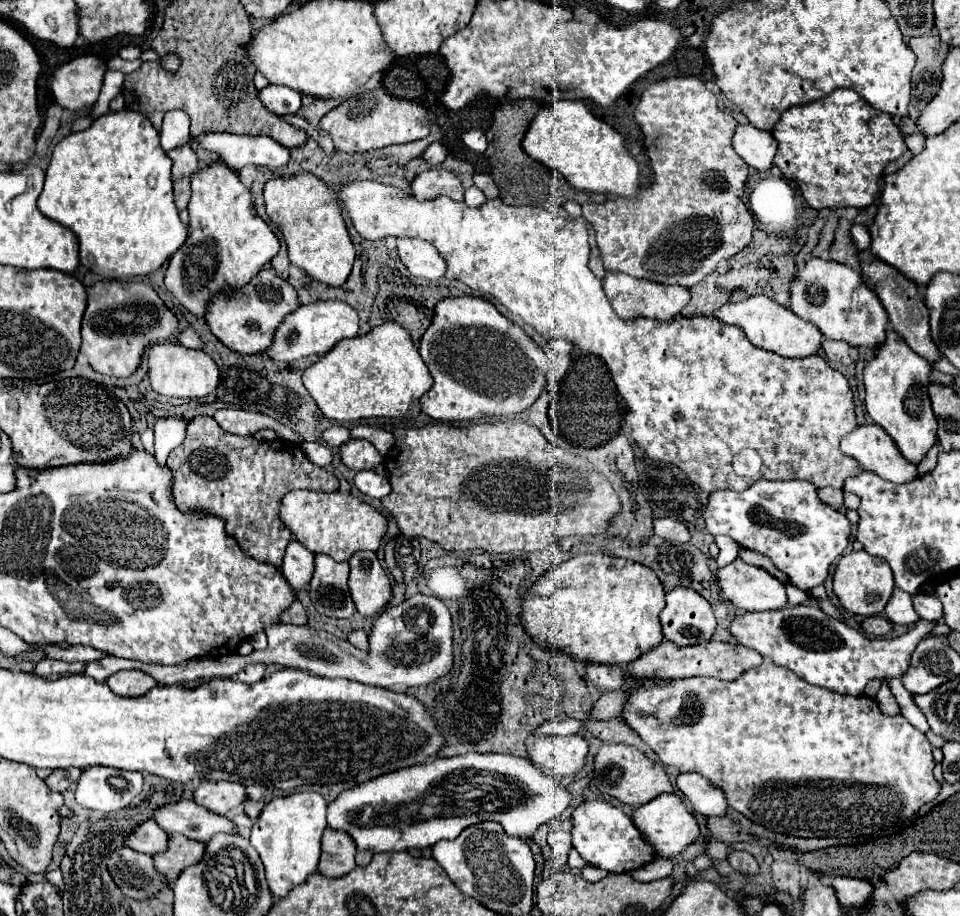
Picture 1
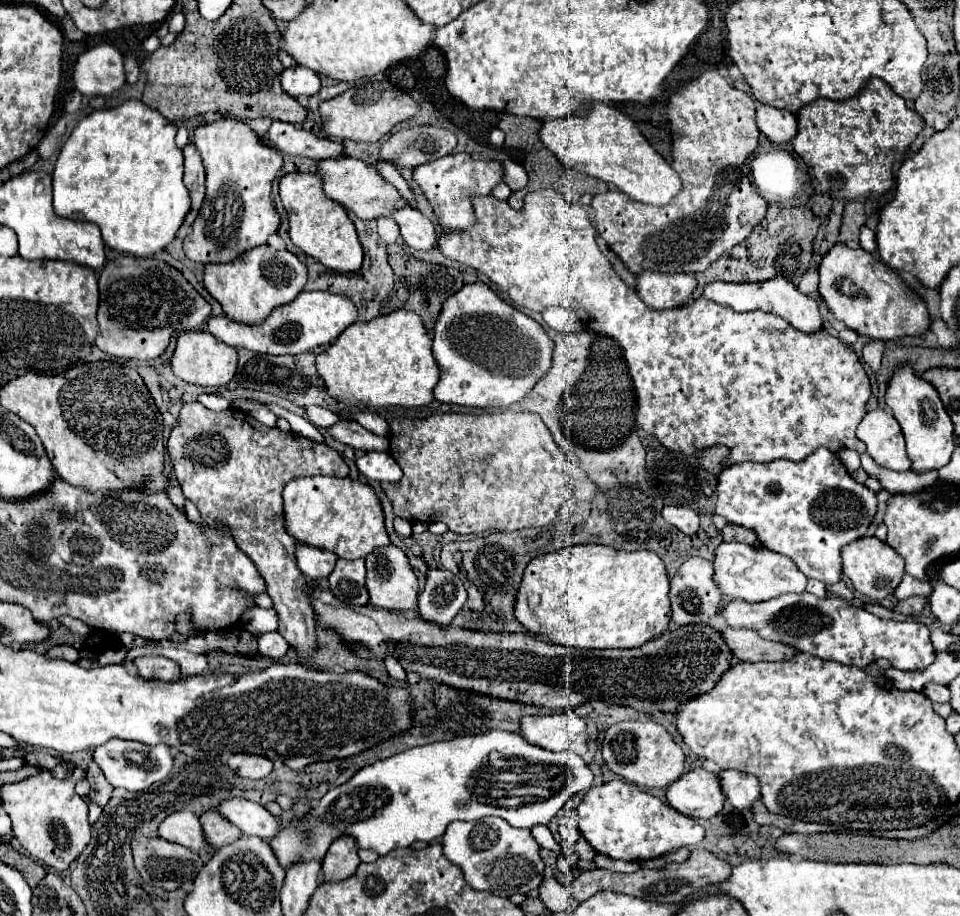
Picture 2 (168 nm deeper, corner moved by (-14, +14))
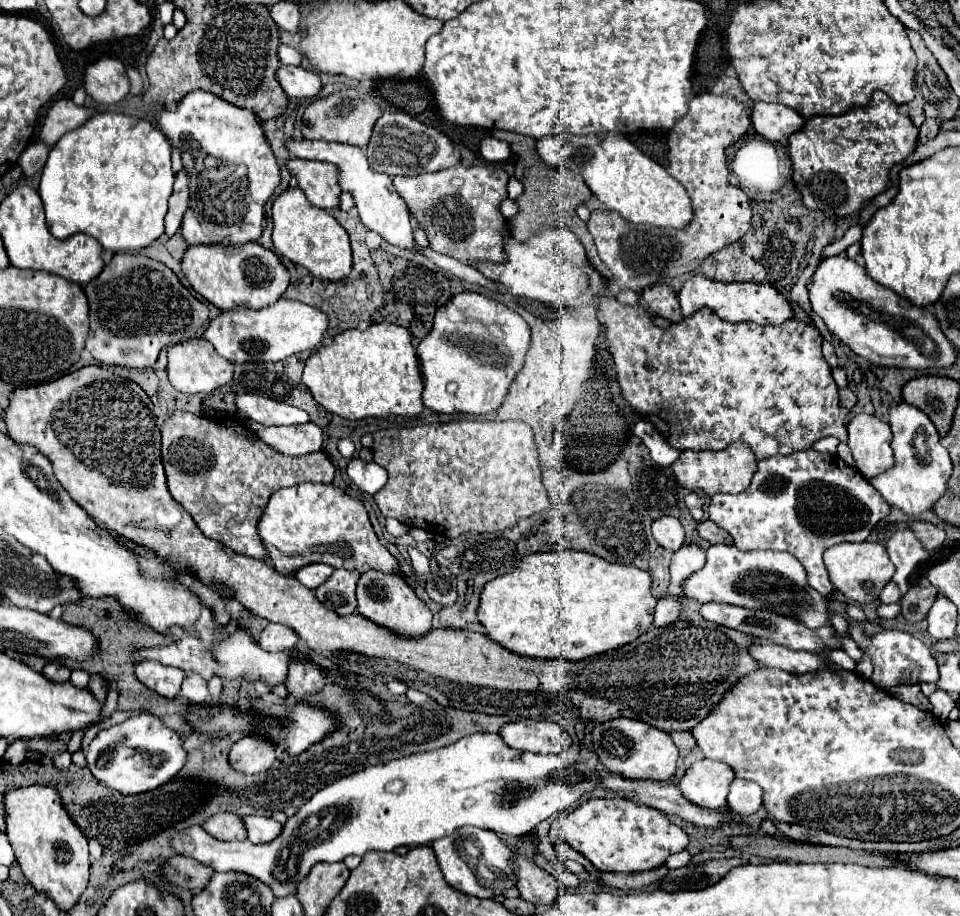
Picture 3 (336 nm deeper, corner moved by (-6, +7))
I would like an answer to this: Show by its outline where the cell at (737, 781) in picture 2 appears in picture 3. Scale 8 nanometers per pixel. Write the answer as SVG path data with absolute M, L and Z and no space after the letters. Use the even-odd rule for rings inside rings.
M733 779L731 781L731 789L729 789L729 797L727 797L727 805L731 807L733 813L737 815L751 815L755 813L763 801L761 801L761 787L757 783L745 781L745 779Z

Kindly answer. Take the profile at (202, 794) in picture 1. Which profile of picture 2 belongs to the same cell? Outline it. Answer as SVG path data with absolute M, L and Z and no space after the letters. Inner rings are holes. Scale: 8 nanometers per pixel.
M233 754L227 764L239 776L253 778L253 780L261 780L273 770L273 762L269 758L263 758L257 754Z

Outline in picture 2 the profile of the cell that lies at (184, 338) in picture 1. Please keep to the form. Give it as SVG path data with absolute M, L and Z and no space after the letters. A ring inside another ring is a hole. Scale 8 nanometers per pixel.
M301 292L287 306L275 308L263 320L263 324L249 326L221 314L209 318L207 330L233 348L247 348L257 354L301 354L307 352L309 348L331 344L355 320L357 320L357 308L349 298L329 292Z

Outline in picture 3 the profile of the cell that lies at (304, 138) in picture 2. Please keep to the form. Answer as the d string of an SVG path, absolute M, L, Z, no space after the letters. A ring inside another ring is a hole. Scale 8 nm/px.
M289 139L285 141L285 149L299 159L315 159L315 161L327 161L335 163L339 167L341 175L341 189L351 191L355 199L355 207L359 209L359 217L363 225L371 231L377 231L383 235L385 241L391 245L409 249L409 251L419 251L419 245L413 239L413 227L411 227L411 217L405 201L399 197L399 193L393 193L393 179L385 173L375 173L367 165L365 151L355 145L343 145L343 143L327 143L327 141L309 141L309 139Z

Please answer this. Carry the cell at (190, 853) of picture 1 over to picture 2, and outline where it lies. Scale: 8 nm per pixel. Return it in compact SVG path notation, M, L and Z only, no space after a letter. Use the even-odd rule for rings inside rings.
M217 810L205 812L201 816L201 822L203 822L203 830L205 830L205 836L207 836L207 842L213 848L227 846L227 844L235 842L237 838L241 838L241 832L237 830L237 826L227 822Z

